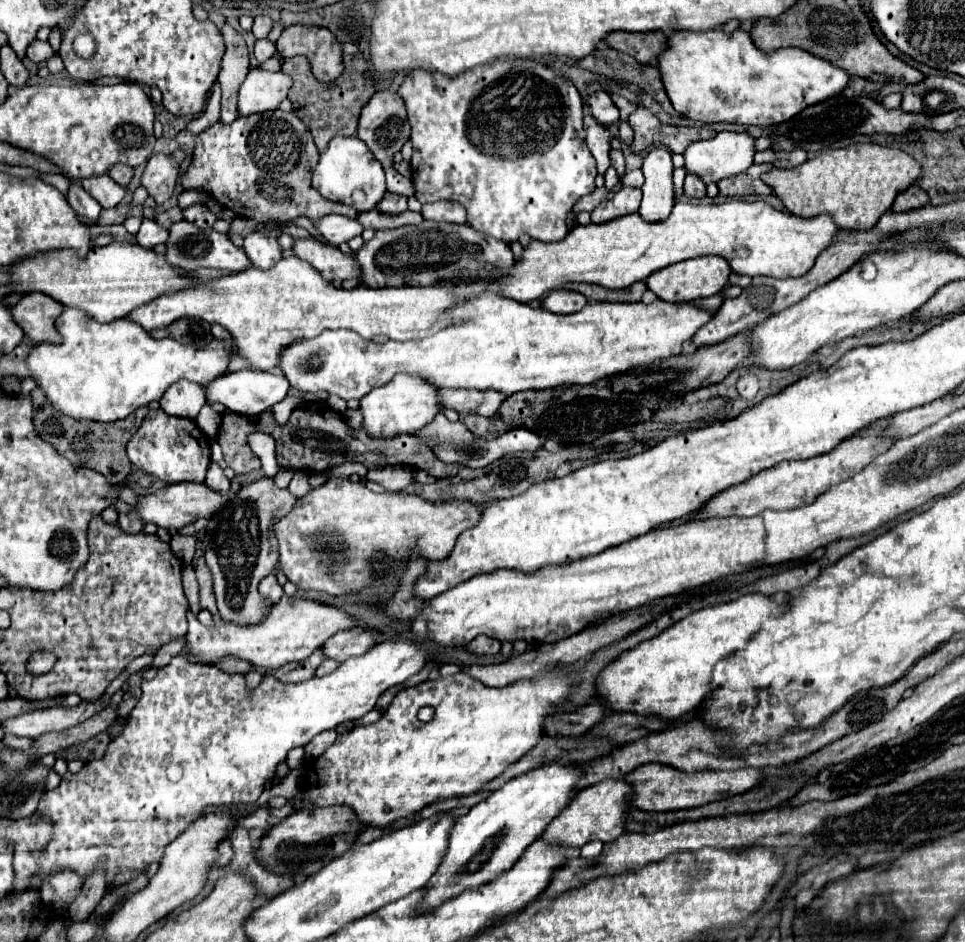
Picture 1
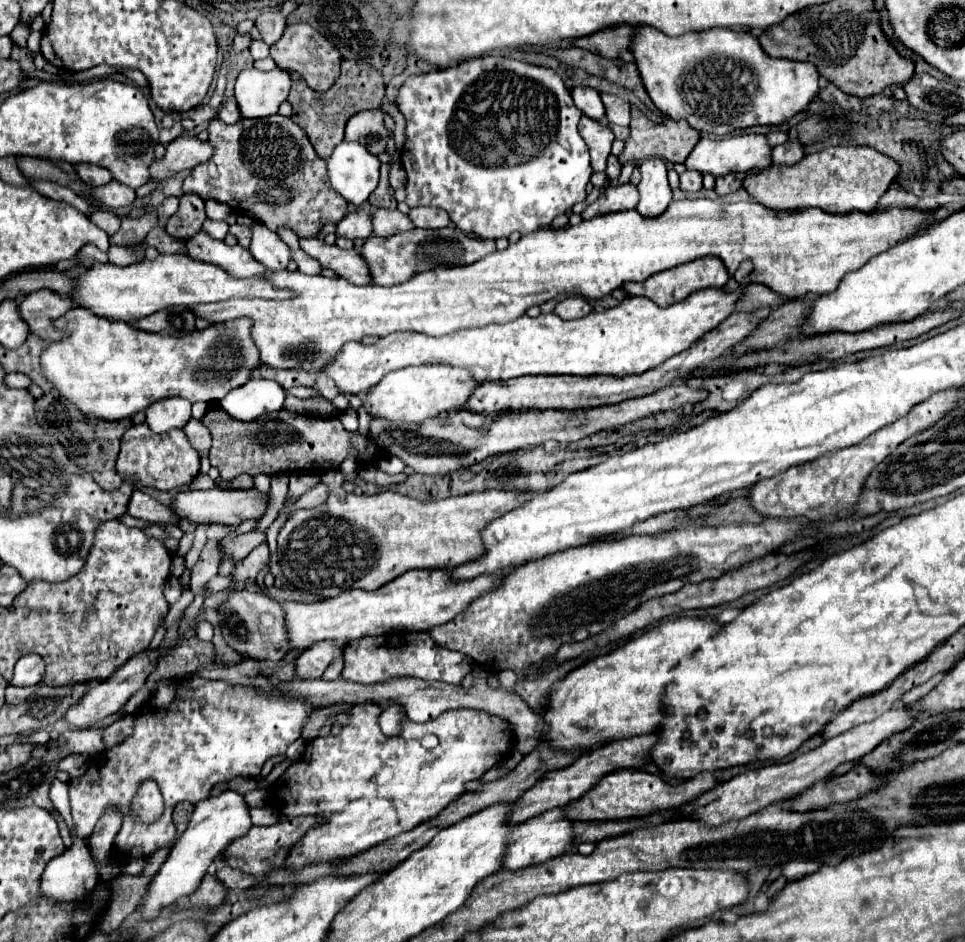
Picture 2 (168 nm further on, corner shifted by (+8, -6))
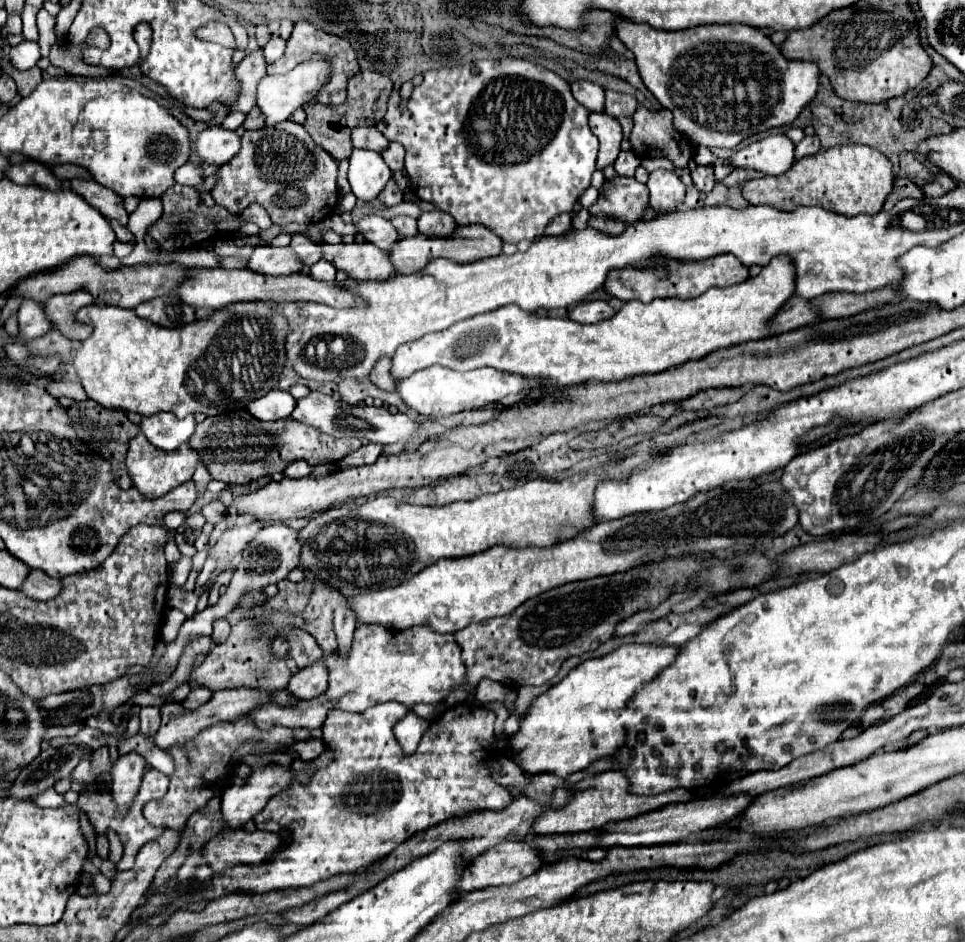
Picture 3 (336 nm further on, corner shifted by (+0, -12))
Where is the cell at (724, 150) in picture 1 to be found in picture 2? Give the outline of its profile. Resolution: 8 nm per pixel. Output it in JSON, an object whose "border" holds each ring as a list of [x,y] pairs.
{"border":[[[743,134],[743,136],[727,136],[721,140],[701,138],[699,144],[685,160],[687,170],[697,170],[701,174],[711,174],[715,178],[727,176],[731,172],[747,172],[753,168],[767,168],[771,164],[771,146],[767,138],[761,134]]]}

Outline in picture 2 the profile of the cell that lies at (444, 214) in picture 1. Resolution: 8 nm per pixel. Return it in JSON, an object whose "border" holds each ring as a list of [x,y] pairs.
{"border":[[[411,208],[409,218],[417,228],[445,228],[451,222],[447,212],[439,208]]]}

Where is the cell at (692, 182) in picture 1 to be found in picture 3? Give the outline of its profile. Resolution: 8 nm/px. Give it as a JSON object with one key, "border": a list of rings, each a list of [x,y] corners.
{"border":[[[697,166],[693,172],[693,184],[701,190],[701,192],[709,192],[715,186],[715,176],[713,176],[713,166]]]}

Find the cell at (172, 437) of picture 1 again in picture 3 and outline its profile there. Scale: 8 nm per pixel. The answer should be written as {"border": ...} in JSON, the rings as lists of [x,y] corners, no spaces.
{"border":[[[139,434],[131,440],[131,446],[129,446],[129,454],[127,454],[127,470],[131,474],[131,480],[133,480],[133,486],[149,496],[149,498],[159,498],[159,496],[165,496],[169,490],[185,484],[191,480],[193,472],[195,472],[195,466],[197,466],[197,454],[187,446],[179,446],[179,450],[173,450],[173,452],[165,452],[165,450],[159,450],[155,446],[151,446],[151,442]]]}

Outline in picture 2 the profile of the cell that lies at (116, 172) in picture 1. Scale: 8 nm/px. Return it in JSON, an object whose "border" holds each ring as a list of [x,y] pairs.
{"border":[[[77,164],[75,166],[79,178],[85,182],[85,184],[91,184],[91,186],[103,186],[103,184],[109,184],[113,180],[111,172],[107,172],[107,168],[101,168],[101,166],[91,166],[91,164]]]}

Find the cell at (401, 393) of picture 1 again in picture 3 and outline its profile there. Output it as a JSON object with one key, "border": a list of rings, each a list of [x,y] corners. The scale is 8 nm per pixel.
{"border":[[[431,366],[401,380],[397,392],[401,394],[403,402],[417,414],[441,418],[441,416],[457,414],[461,410],[483,408],[507,396],[521,396],[523,390],[531,390],[531,386],[539,386],[539,382],[527,382],[527,378],[515,378],[515,374],[499,374],[499,370],[491,370],[491,368],[455,372],[443,366]]]}

